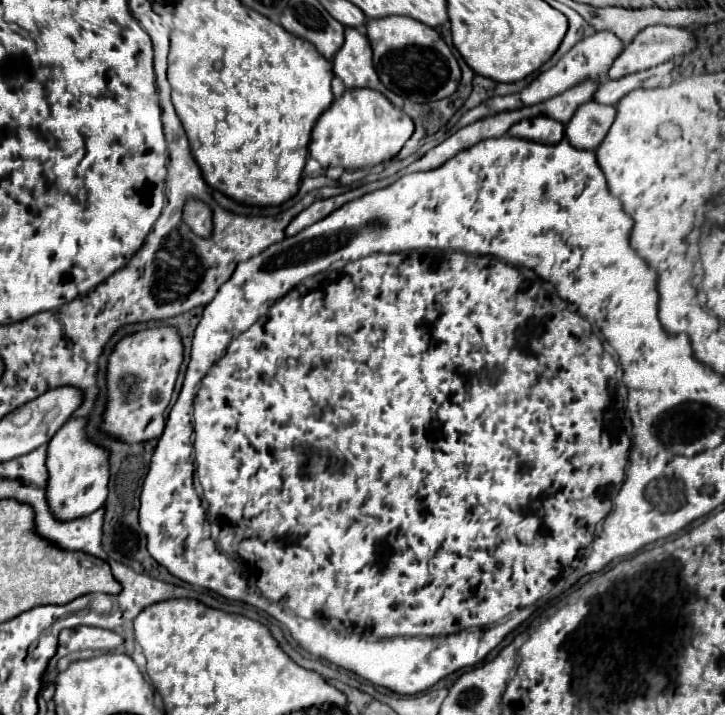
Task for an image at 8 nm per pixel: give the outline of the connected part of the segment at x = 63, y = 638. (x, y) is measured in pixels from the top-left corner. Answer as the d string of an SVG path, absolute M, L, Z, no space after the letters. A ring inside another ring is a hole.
M71 628L59 634L59 654L69 654L75 650L113 650L123 644L123 638L117 632L103 628Z

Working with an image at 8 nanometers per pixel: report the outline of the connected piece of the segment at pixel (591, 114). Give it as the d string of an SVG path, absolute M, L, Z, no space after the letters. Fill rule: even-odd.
M585 102L565 124L565 138L579 150L595 150L615 120L615 106Z

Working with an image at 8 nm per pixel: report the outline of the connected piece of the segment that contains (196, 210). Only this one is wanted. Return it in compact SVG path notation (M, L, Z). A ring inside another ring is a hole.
M187 200L183 218L193 234L201 238L209 238L213 234L213 222L211 222L211 210L199 202L199 200Z

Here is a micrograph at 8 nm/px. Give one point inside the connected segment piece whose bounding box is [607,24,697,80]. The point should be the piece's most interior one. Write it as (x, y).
(657, 44)

